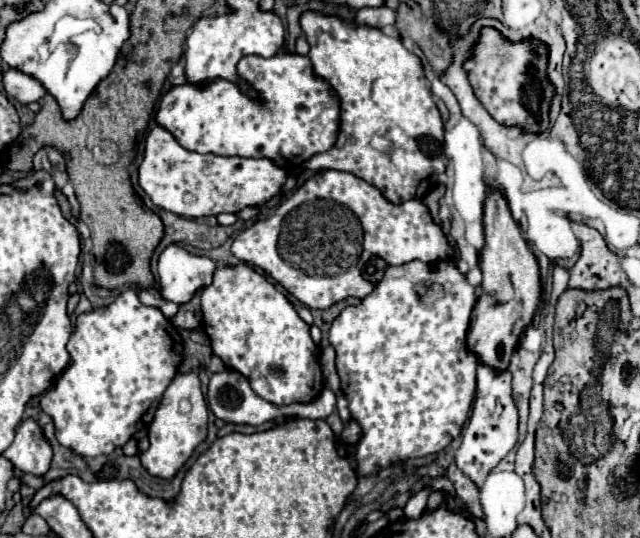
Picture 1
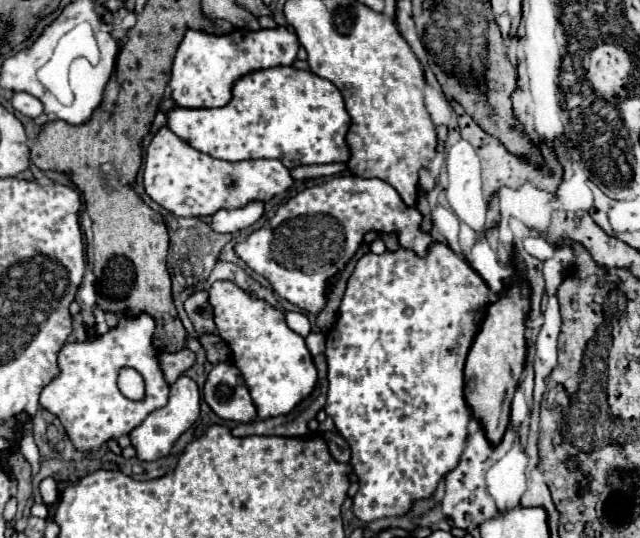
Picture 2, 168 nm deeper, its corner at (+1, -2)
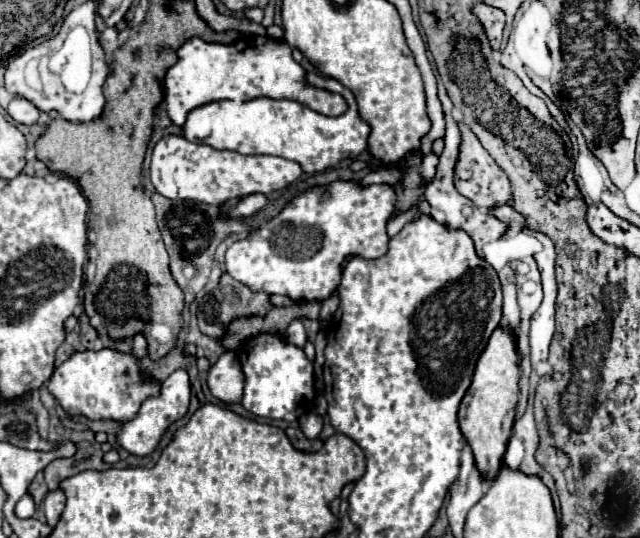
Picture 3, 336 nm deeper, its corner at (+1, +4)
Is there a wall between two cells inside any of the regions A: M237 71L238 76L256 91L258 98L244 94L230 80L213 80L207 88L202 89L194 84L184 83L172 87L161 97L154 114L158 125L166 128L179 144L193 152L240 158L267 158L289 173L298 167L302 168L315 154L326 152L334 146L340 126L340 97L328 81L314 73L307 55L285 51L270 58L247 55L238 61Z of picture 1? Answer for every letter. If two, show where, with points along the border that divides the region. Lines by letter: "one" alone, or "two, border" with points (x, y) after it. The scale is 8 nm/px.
A: one

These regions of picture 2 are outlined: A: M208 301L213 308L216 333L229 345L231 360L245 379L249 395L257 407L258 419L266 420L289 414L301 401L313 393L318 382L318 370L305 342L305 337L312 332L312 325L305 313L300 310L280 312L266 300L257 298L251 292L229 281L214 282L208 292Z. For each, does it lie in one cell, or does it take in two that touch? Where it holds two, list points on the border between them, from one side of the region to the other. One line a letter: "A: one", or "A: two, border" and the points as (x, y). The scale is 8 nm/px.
A: two, border (285, 313), (285, 323), (304, 337)

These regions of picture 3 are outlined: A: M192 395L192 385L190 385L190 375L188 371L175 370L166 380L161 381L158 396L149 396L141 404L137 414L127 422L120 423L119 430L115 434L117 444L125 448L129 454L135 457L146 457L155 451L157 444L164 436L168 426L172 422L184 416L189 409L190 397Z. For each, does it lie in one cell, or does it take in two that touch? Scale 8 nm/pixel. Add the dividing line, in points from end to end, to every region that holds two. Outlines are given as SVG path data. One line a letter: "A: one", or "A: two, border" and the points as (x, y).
A: one

